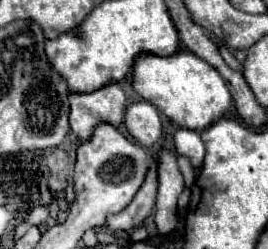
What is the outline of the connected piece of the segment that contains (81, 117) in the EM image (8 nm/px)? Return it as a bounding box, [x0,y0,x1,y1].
[68,83,126,141]

